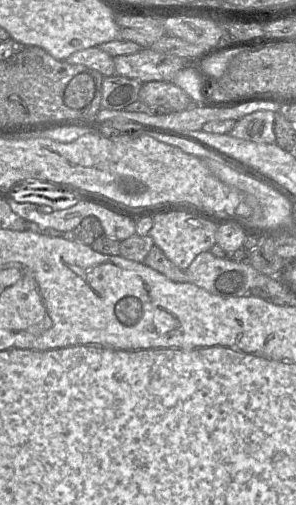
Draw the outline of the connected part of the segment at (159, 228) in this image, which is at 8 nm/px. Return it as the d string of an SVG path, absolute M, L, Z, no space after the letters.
M185 212L157 215L147 238L177 267L186 270L196 255L216 244L216 228Z

